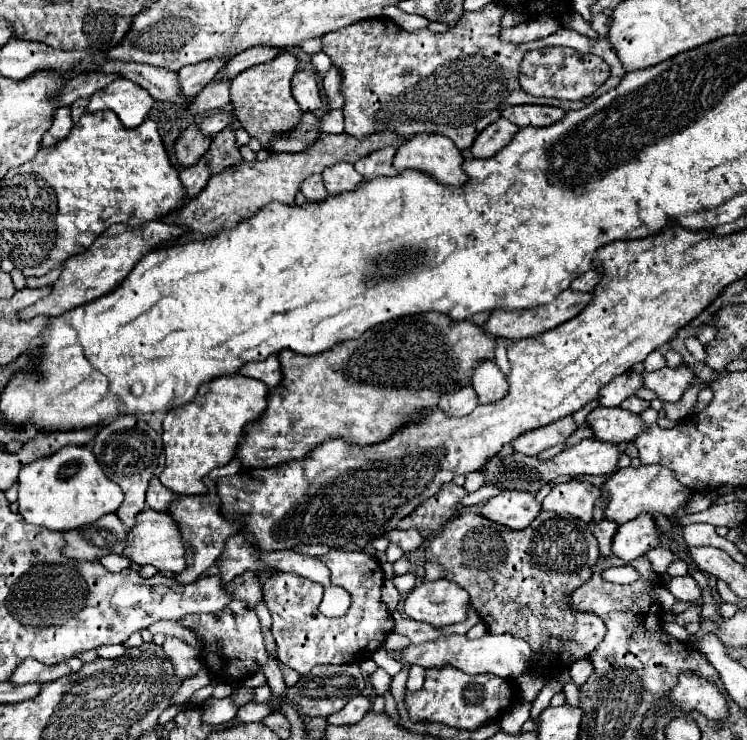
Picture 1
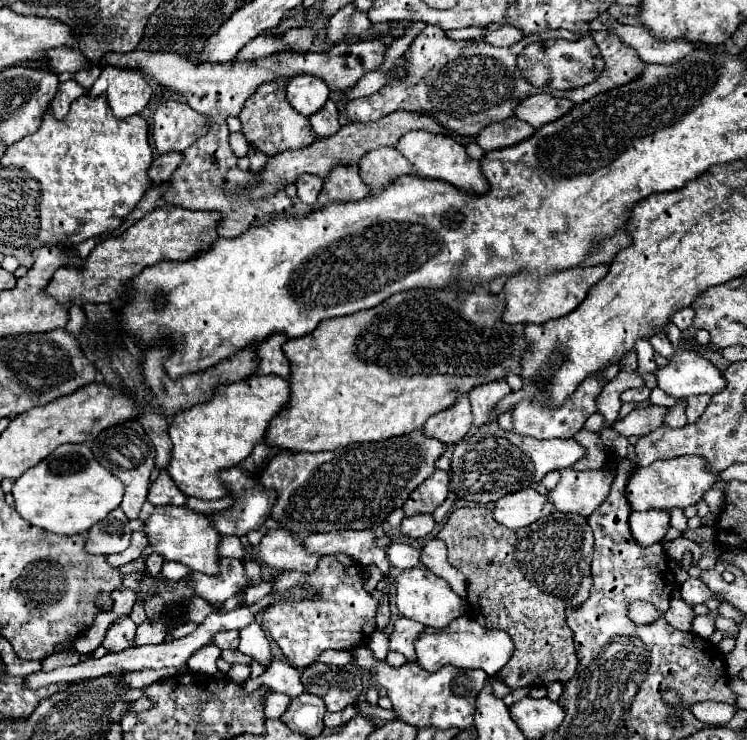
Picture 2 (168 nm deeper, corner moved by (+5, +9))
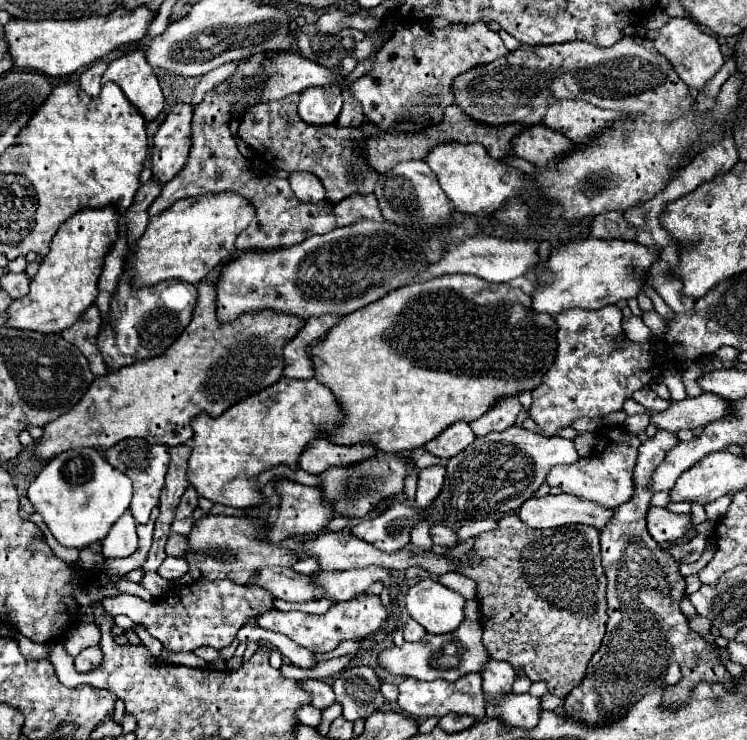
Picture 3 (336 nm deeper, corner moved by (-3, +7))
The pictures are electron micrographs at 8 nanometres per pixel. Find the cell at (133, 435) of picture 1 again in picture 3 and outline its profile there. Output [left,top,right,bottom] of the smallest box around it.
[107,438,169,524]

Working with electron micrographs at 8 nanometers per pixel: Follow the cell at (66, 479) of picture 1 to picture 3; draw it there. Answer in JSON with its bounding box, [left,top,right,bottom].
[27,448,133,550]

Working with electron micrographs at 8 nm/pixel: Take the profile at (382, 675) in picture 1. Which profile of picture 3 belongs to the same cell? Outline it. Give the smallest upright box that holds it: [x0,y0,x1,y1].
[399,674,485,720]

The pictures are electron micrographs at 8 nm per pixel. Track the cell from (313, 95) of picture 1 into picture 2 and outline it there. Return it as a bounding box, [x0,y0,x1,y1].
[287,76,329,116]

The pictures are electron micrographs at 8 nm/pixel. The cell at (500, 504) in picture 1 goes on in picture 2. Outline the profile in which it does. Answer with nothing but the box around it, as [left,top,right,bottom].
[493,488,557,530]

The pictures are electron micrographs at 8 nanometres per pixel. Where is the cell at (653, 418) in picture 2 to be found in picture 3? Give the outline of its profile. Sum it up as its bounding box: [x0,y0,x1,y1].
[651,392,729,432]

